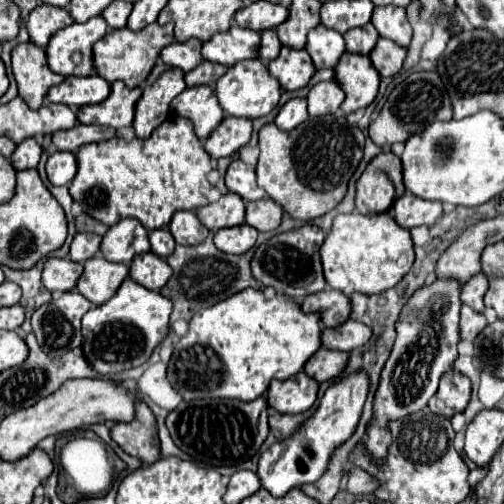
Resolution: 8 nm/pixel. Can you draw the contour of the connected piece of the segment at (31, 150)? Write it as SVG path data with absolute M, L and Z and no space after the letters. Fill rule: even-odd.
M23 139L13 155L11 155L11 165L15 171L23 171L23 169L31 169L31 167L37 167L41 159L41 145L35 141L35 139Z

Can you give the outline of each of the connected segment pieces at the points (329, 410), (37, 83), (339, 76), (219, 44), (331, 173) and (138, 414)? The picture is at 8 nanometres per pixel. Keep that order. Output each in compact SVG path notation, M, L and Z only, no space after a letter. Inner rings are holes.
M359 369L351 375L341 377L337 383L329 385L323 399L319 401L317 411L313 417L301 427L301 431L281 443L275 443L271 449L267 449L261 459L259 459L259 469L257 475L261 479L261 485L273 495L281 497L293 487L301 487L305 483L317 481L323 471L327 469L331 451L347 441L351 433L357 427L357 421L363 411L363 403L369 393L369 375Z
M33 43L17 45L11 51L11 63L19 95L29 109L39 109L49 87L65 79L47 67L45 51Z
M343 53L337 67L335 79L345 91L345 101L341 103L341 111L345 115L365 109L373 103L379 89L379 73L373 67L367 55L359 53Z
M231 25L229 31L215 33L209 41L205 41L201 53L207 61L231 67L237 61L255 59L259 49L259 39L261 39L259 33L241 29L239 25Z
M341 111L333 115L323 115L323 117L311 117L293 131L281 131L275 123L267 123L259 131L259 161L257 161L257 185L265 189L265 193L283 205L283 209L293 217L301 221L313 221L327 211L331 211L345 195L347 183L357 169L361 157L363 157L363 143L365 135L357 125L349 125L345 115Z
M145 403L135 405L135 417L129 423L115 421L109 427L111 439L129 455L141 459L143 463L153 463L159 459L157 423L151 409Z

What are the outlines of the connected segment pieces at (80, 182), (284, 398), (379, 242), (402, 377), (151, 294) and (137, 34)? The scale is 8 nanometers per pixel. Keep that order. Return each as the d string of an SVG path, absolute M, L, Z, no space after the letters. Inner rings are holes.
M171 117L163 121L149 139L131 139L125 141L123 137L113 137L101 143L89 143L81 147L77 153L77 175L73 177L69 185L69 193L73 201L77 201L85 213L89 213L93 219L105 223L105 225L115 225L119 219L125 217L135 217L141 221L141 225L151 231L151 229L161 229L169 225L171 217L175 211L189 209L195 211L201 205L207 205L207 197L203 195L203 187L209 187L207 175L211 171L211 157L203 149L203 143L197 139L193 133L193 125L185 117Z
M301 371L285 381L273 381L267 389L267 403L277 413L303 413L315 403L317 389L319 383Z
M355 211L349 215L337 215L319 253L325 283L331 289L343 293L357 291L363 295L379 295L395 287L415 261L409 231L399 227L391 213L361 215Z
M433 281L427 287L421 287L411 299L409 305L401 311L397 321L397 339L387 359L379 389L375 393L373 419L367 427L367 449L381 463L387 455L387 447L391 443L391 433L387 429L387 421L401 419L413 411L421 411L427 401L435 395L439 377L453 365L457 357L457 321L461 309L461 283L457 281Z
M127 277L109 301L89 309L83 317L83 355L87 363L105 377L143 365L153 349L167 337L169 315L171 301L167 297Z
M173 23L167 25L147 25L141 31L131 31L127 27L109 31L101 41L93 45L93 67L97 67L97 75L105 81L123 81L127 87L137 87L145 81L151 67L155 65L157 55L165 45L173 43Z

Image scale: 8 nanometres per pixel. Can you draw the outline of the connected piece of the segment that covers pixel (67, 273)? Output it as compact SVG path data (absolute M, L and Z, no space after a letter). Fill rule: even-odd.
M49 257L45 261L41 279L49 291L71 291L75 289L75 283L81 273L83 273L81 263L73 263L71 259Z

